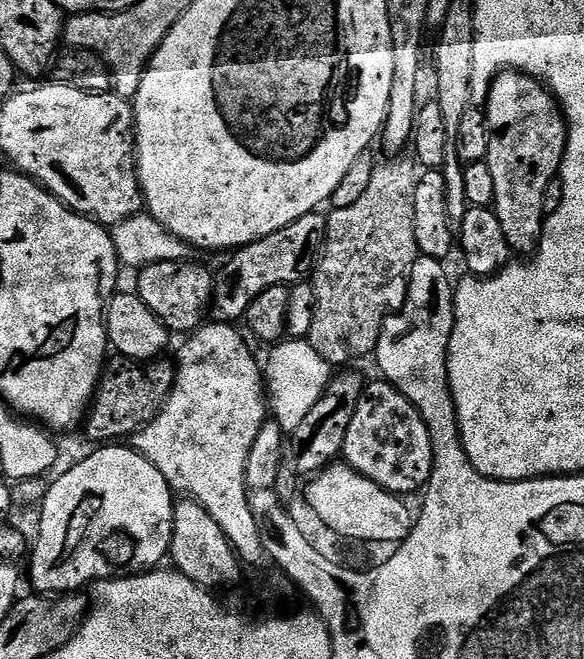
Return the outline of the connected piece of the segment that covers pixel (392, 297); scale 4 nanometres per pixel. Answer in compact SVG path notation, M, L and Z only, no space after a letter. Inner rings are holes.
M404 158L393 159L396 160L393 164L377 163L366 194L362 194L354 206L332 208L327 213L328 239L320 251L316 271L310 277L316 295L316 309L306 339L314 346L314 350L318 350L320 357L333 366L348 366L351 360L371 357L375 353L384 321L404 303L408 293L408 276L420 256L418 238L414 234L414 190L417 177L412 176L411 166L400 159Z

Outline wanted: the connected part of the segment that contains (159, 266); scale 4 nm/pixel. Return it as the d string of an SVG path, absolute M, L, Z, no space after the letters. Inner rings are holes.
M188 260L154 262L139 269L135 295L164 323L169 333L191 334L205 323L206 313L212 303L213 273L207 272L200 264Z

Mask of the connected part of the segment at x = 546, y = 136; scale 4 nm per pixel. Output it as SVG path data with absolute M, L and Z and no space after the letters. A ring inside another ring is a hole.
M504 70L491 81L491 84L488 106L486 105L490 133L486 162L490 166L490 174L494 174L494 208L502 222L509 249L513 253L532 254L535 253L540 242L540 233L544 230L546 217L542 210L542 202L546 186L550 186L550 182L557 179L560 166L564 163L564 148L568 145L568 126L556 97L541 81L532 76Z

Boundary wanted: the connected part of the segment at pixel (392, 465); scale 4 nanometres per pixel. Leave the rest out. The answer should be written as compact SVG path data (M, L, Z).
M380 378L377 381L377 384L369 383L365 387L354 410L354 418L350 418L342 460L382 490L408 498L411 492L419 493L432 476L430 434L426 422L422 422L422 414L414 410L410 401L387 380Z

